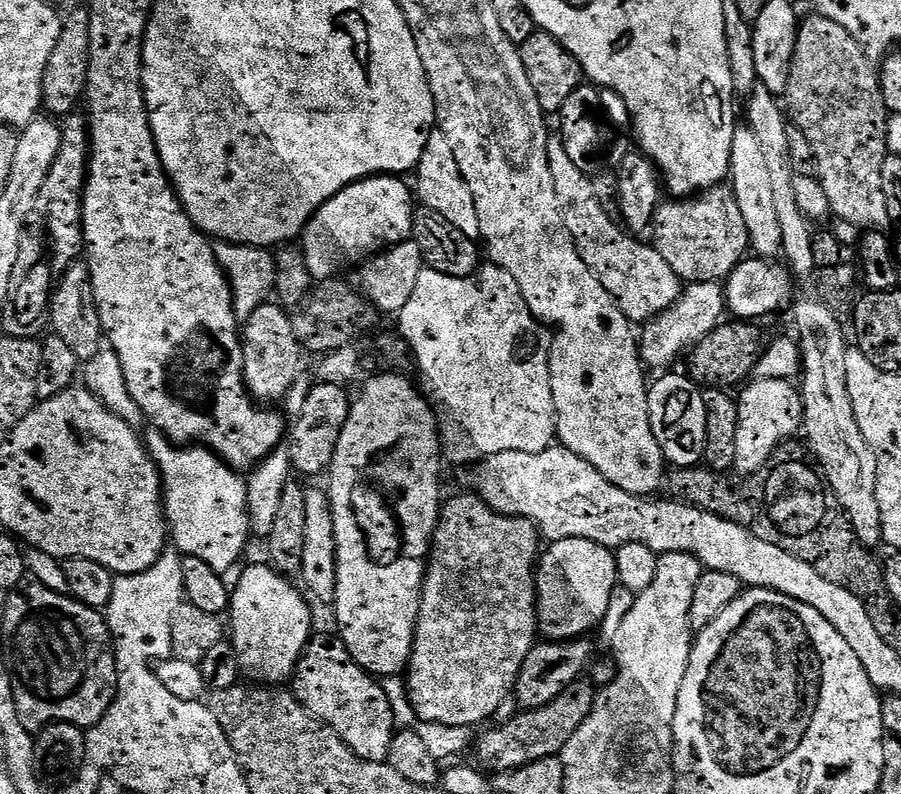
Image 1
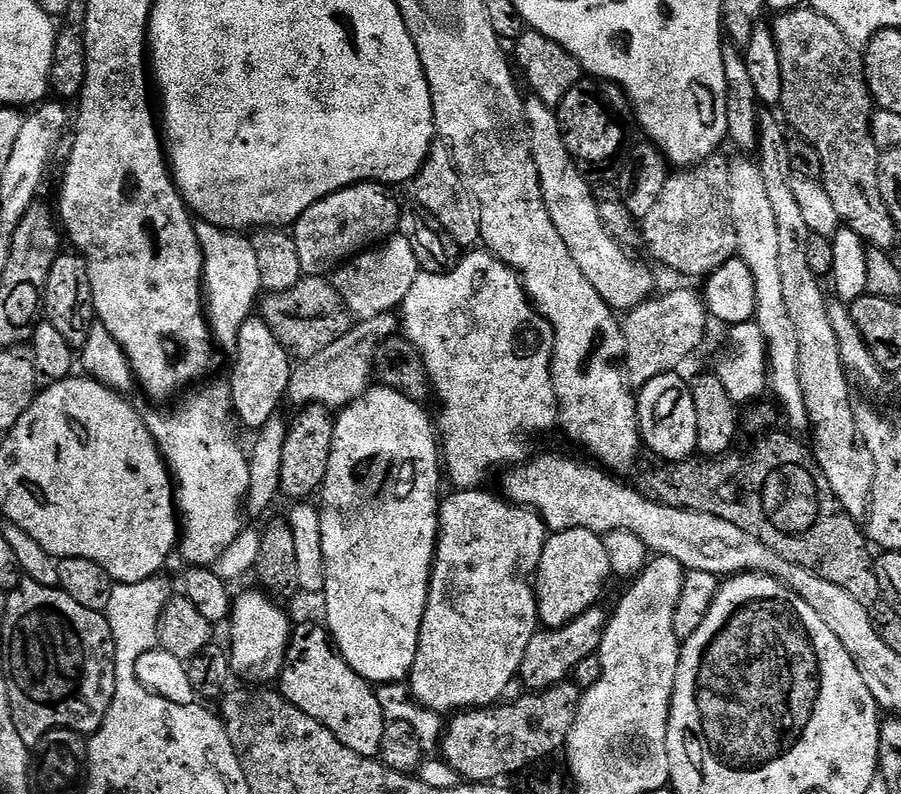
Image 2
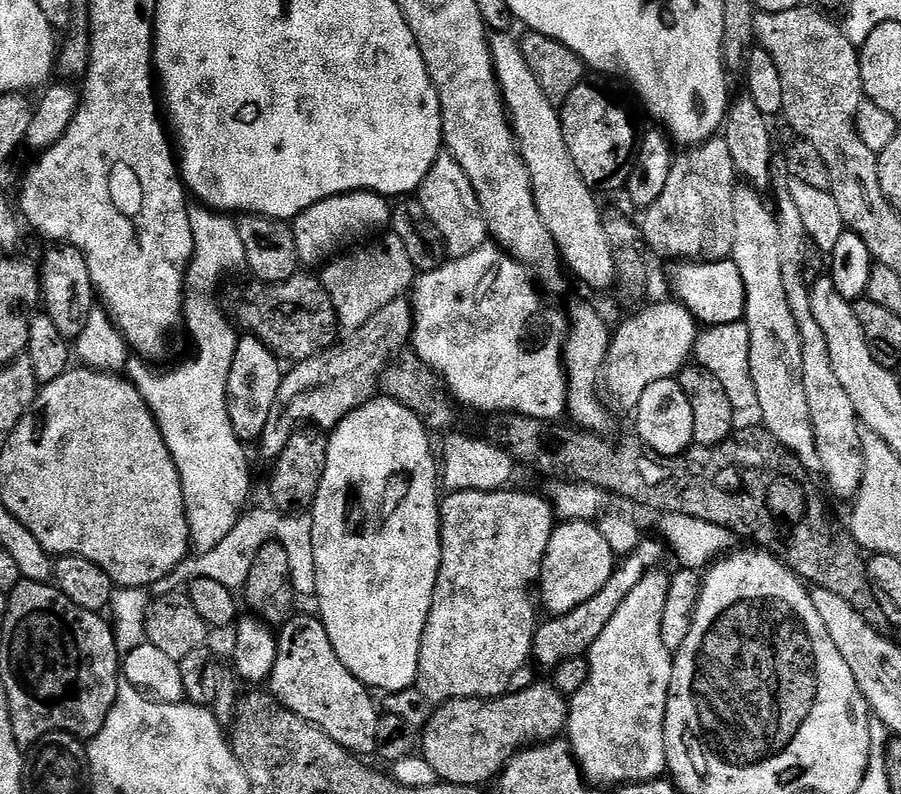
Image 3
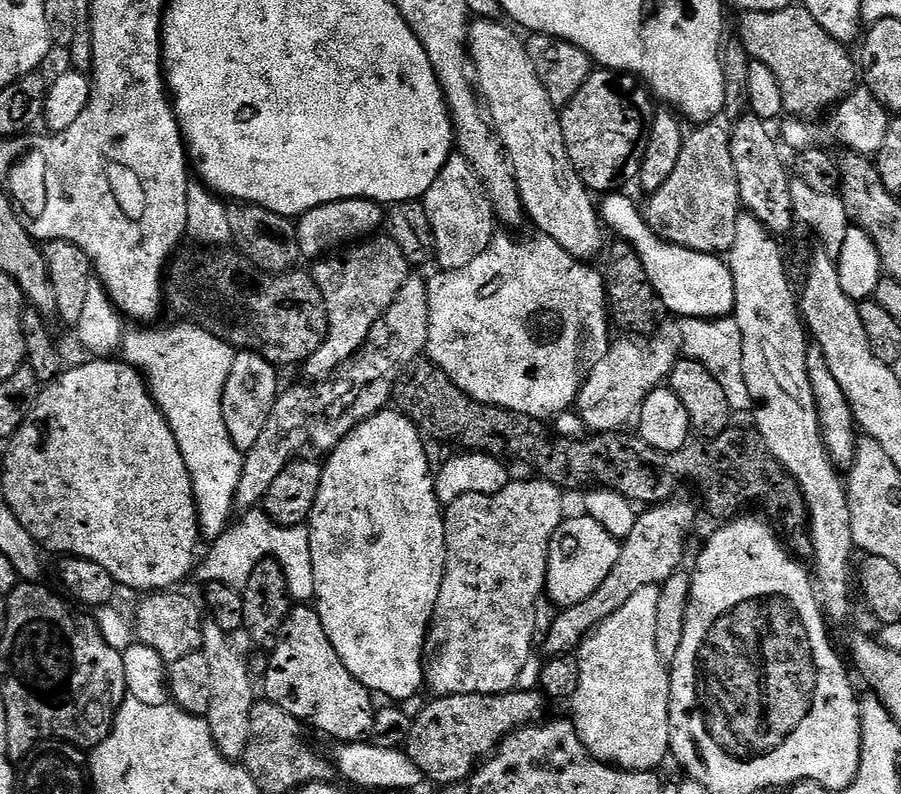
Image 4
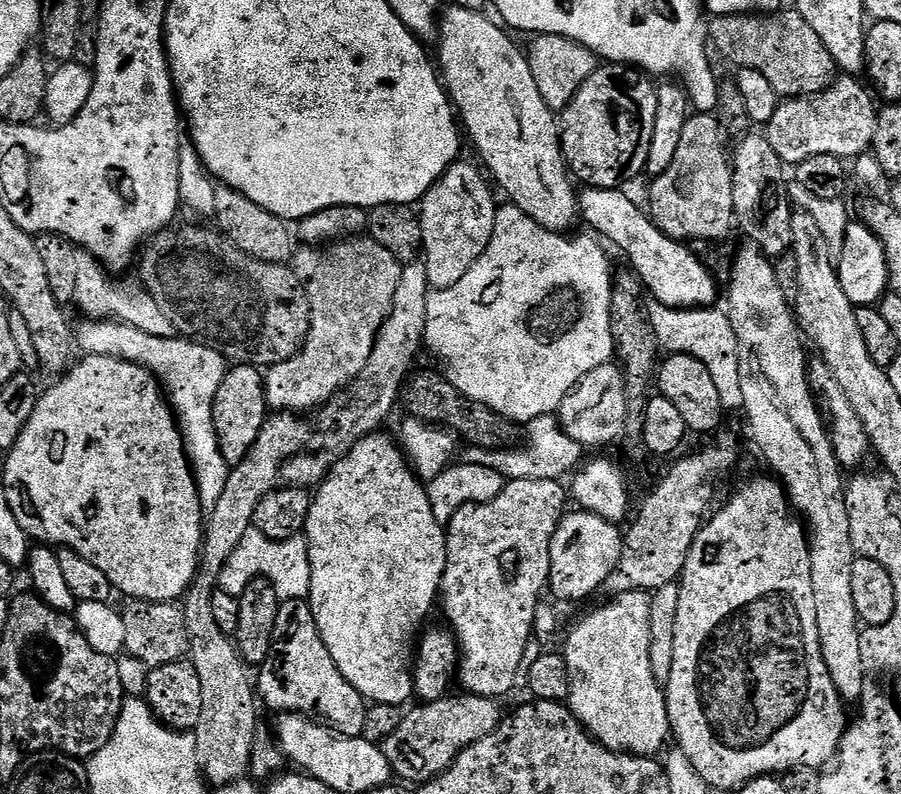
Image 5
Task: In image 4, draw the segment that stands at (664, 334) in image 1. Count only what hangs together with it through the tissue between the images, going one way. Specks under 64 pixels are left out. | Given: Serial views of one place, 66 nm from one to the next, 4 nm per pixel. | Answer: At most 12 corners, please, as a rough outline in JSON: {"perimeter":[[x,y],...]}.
{"perimeter":[[677,337],[622,338],[587,369],[575,411],[619,433],[667,381]]}

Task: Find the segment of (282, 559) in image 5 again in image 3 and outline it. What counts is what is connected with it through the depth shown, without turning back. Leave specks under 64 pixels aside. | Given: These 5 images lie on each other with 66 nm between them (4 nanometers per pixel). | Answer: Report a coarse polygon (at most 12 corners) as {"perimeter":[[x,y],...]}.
{"perimeter":[[252,508],[171,579],[243,589],[261,547],[289,555],[301,597],[316,590],[312,518]]}

